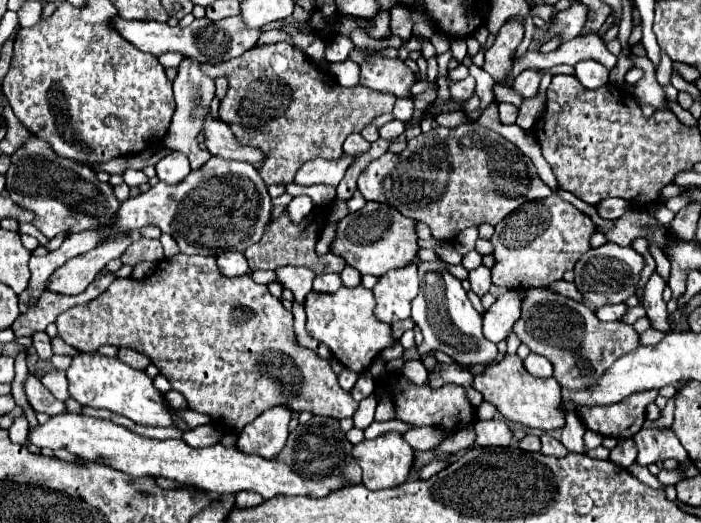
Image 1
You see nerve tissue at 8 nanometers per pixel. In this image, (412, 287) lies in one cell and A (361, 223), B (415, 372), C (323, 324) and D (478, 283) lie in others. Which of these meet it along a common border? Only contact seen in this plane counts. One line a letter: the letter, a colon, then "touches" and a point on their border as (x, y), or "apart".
A: touches (398, 268)
B: apart
C: touches (373, 310)
D: apart

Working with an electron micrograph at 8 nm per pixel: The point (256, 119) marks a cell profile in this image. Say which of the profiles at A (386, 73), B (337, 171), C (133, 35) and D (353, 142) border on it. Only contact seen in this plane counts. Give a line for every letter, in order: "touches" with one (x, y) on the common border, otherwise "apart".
A: touches (377, 90)
B: touches (315, 158)
C: touches (227, 60)
D: touches (346, 137)

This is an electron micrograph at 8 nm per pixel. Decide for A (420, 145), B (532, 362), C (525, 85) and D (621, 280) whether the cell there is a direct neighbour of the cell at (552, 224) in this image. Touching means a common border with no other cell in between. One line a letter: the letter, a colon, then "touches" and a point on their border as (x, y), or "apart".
A: touches (514, 209)
B: apart
C: apart
D: touches (580, 257)

